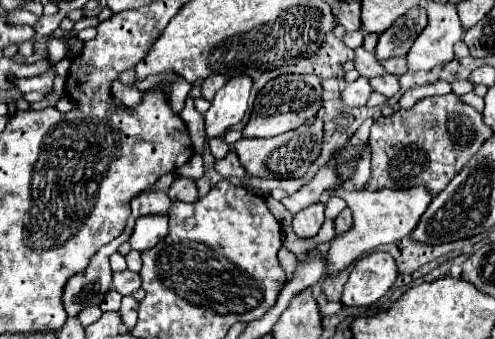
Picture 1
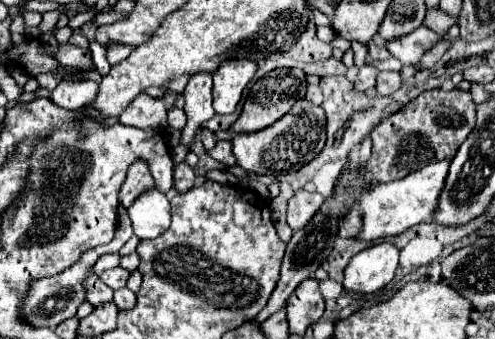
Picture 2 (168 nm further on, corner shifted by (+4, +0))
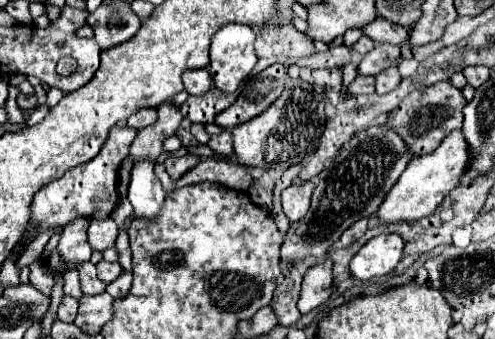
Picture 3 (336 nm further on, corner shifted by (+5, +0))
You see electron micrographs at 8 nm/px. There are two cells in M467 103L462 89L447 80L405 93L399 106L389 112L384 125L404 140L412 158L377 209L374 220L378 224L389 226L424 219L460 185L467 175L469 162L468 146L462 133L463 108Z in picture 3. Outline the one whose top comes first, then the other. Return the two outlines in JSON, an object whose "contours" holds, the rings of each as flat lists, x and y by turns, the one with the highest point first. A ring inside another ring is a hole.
{"contours":[[[450,80,439,81,422,89,405,93,404,99,396,109,389,112,384,124,404,140,412,158,433,153,442,139,455,130,462,130,464,125,463,108,467,105,462,89,450,83]],[[455,130,445,136,437,149,429,155,411,158,408,167,400,175,400,179,383,198,377,209,374,220,383,226,399,222,415,222,431,215,443,202,446,195,453,191,467,175,469,162,468,146,462,130]]]}

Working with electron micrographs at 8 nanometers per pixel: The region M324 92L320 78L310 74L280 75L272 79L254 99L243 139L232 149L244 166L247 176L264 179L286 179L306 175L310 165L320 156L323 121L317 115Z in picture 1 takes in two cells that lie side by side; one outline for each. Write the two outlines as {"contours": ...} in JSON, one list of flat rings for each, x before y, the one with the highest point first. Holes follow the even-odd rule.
{"contours":[[[310,74,280,75,272,79,254,99,248,125,241,132,243,138,270,138,298,129,317,115,322,107,324,92,320,78]],[[314,116,293,131,270,138,243,138,234,143,232,149,244,166,247,176,264,179,286,179,306,175,310,165,320,156,323,141,323,121]]]}

